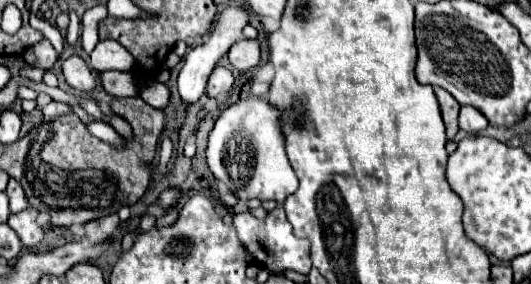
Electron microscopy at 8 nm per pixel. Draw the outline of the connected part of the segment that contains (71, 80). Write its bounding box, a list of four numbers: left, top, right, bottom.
[62,54,96,92]

